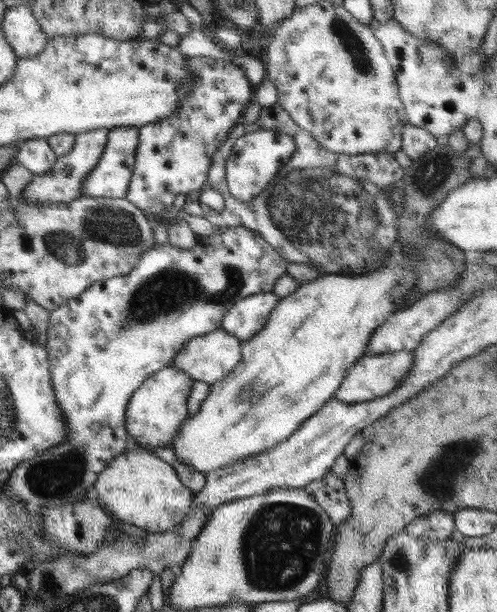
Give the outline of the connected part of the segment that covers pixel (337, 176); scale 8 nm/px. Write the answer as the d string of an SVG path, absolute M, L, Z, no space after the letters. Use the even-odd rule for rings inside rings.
M276 103L273 106L262 107L255 122L236 124L230 130L223 144L212 156L207 180L203 186L199 190L186 194L182 212L186 211L187 214L205 217L218 232L235 226L257 231L288 263L311 263L311 266L319 266L320 275L367 274L367 272L375 272L377 268L381 268L383 262L389 258L389 254L397 246L398 233L395 228L395 220L399 213L387 201L387 192L391 190L395 182L401 182L403 174L404 168L399 165L395 156L387 151L348 155L334 153L323 148L311 133L297 126L291 115ZM274 129L281 130L283 134L289 134L295 140L297 151L291 155L289 162L279 169L277 176L271 178L270 184L263 189L263 192L255 195L249 202L235 199L229 193L227 179L225 179L225 163L231 154L234 142L243 135L257 130ZM209 189L217 190L223 196L225 207L222 212L208 215L201 209L199 196L203 190Z

